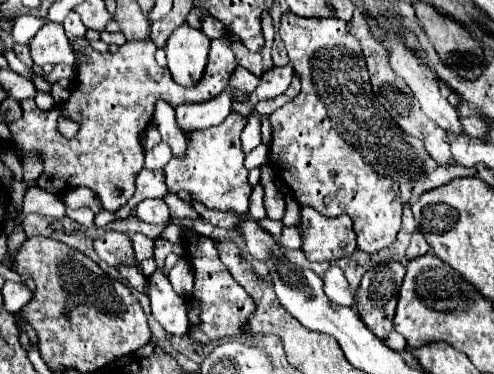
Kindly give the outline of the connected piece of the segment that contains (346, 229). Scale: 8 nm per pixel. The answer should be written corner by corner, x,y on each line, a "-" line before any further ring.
302,207
300,231
304,235
302,251
310,261
336,261
356,249
356,233
348,215
330,219
312,207

